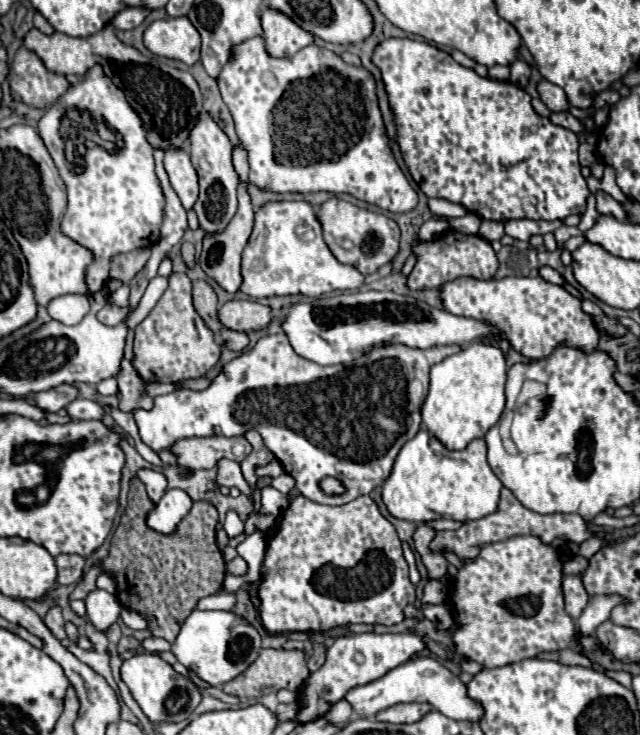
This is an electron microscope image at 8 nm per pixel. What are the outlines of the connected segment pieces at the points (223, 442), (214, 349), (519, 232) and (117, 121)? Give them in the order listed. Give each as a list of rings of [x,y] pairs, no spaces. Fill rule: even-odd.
[[[210,436],[210,438],[186,438],[184,442],[176,442],[172,452],[178,456],[178,464],[186,468],[216,468],[218,460],[230,458],[242,462],[248,454],[246,438],[224,438],[224,436]],[[236,446],[242,446],[244,452],[236,454]]]
[[[170,274],[170,284],[152,312],[136,326],[134,368],[146,382],[184,382],[206,376],[220,360],[220,344],[192,304],[192,282],[186,274]]]
[[[508,220],[504,222],[506,234],[516,238],[516,240],[528,240],[534,234],[546,234],[550,230],[556,230],[558,226],[562,226],[562,222],[534,222],[534,220]]]
[[[94,66],[46,110],[38,122],[38,134],[68,192],[68,210],[60,230],[94,256],[86,268],[86,286],[88,292],[94,294],[102,290],[110,278],[110,258],[136,248],[150,248],[160,238],[164,194],[154,174],[152,146],[146,142],[140,118],[136,118],[136,112],[124,102],[124,92],[116,90],[116,86],[104,78],[100,66]],[[82,112],[90,116],[86,124],[78,124],[80,116],[84,116]],[[68,114],[74,116],[74,126],[64,130],[62,122]]]

